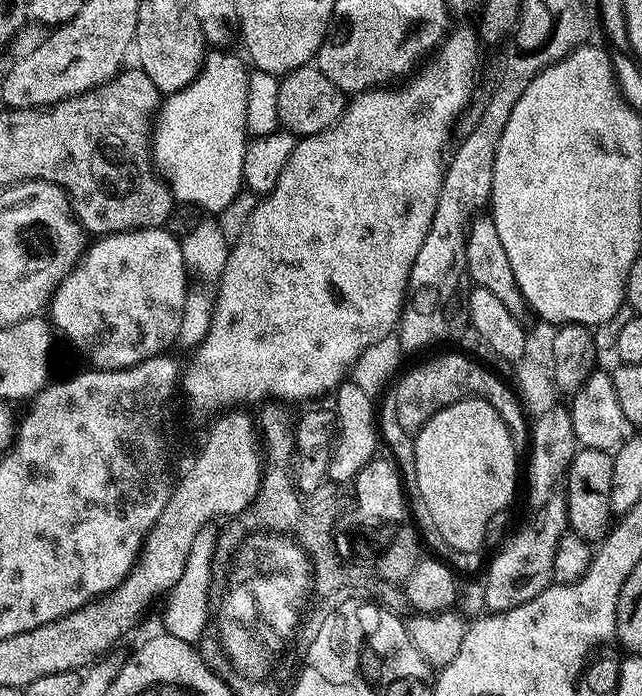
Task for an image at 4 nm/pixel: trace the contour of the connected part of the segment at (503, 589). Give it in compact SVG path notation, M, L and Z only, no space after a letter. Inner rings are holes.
M557 406L546 410L535 417L530 424L530 453L532 461L528 464L528 517L524 520L524 528L520 528L512 536L512 541L488 564L488 577L483 577L485 586L485 609L488 612L505 612L530 598L534 598L543 588L553 583L554 550L558 550L558 542L568 527L568 493L566 481L568 467L578 451L572 414L567 407Z

